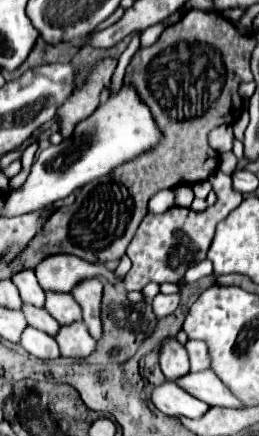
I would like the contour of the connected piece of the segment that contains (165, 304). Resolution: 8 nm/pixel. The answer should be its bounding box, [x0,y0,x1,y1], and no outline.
[152,294,182,318]

